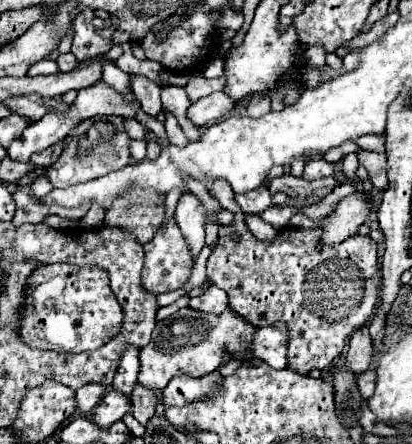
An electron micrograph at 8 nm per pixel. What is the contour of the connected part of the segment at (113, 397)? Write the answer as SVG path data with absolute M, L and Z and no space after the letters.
M109 389L101 403L93 409L93 423L99 427L109 427L113 421L119 421L125 413L131 411L131 399L115 389Z

